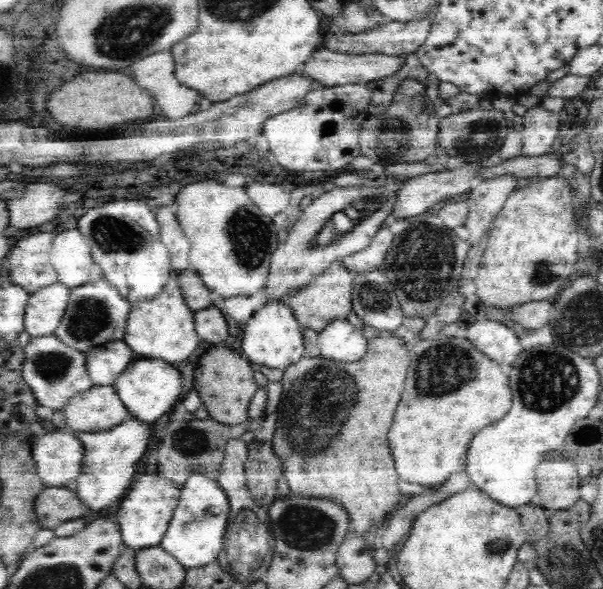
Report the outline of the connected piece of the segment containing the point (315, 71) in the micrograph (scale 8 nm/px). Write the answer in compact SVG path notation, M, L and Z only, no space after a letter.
M322 46L320 50L315 52L302 68L298 69L296 72L312 81L317 81L319 86L332 87L365 83L382 79L384 76L391 76L404 63L404 60L405 54L386 55L385 53L368 53L364 55L356 55L354 53L348 54L328 50Z

